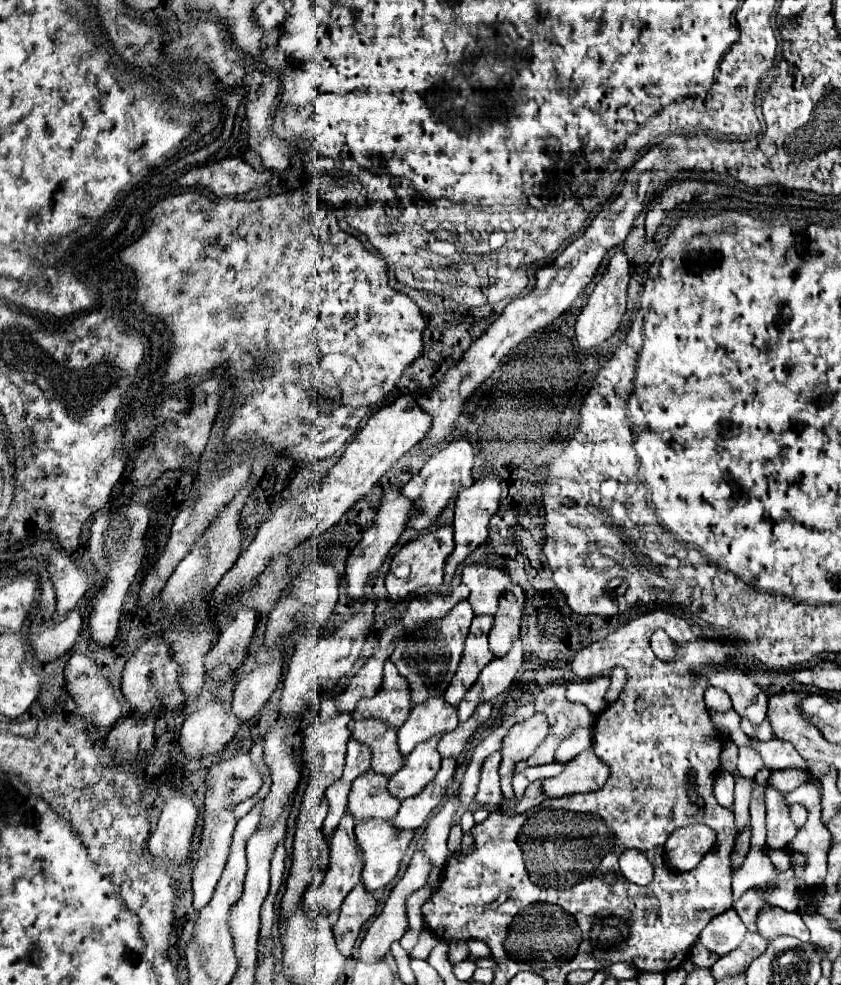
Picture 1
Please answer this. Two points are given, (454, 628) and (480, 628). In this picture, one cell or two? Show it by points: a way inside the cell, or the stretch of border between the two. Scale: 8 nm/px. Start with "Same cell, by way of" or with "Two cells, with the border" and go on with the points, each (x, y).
Two cells, with the border (444, 695), (459, 667), (465, 640), (467, 639), (473, 618), (476, 615)

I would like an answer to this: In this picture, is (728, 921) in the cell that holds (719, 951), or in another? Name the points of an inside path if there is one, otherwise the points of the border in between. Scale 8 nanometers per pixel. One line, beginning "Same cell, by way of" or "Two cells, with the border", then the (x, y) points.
Same cell, by way of (732, 937)

